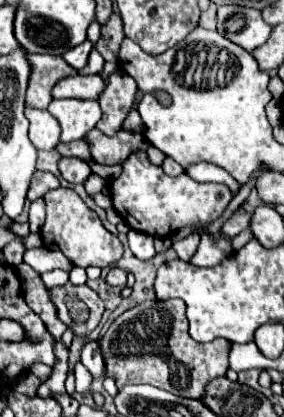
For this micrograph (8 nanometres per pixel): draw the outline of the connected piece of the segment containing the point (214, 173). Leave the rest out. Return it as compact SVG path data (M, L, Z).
M196 163L196 165L188 167L186 173L192 175L196 181L216 181L216 183L224 183L224 185L230 187L230 191L232 191L234 195L236 195L238 189L240 189L238 181L236 181L230 173L226 173L222 167L212 165L212 163Z

